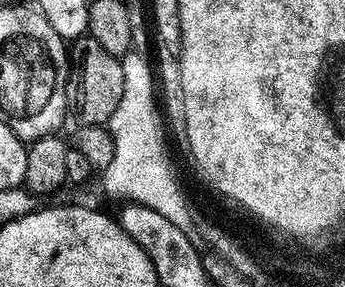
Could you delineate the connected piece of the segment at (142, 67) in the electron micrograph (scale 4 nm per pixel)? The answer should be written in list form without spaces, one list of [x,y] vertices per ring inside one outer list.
[[[132,49],[120,58],[122,73],[124,74],[124,88],[121,101],[114,109],[113,117],[107,124],[108,134],[113,138],[113,160],[102,170],[103,187],[113,197],[121,197],[153,208],[156,212],[163,209],[163,203],[173,205],[186,203],[187,199],[183,187],[175,187],[162,148],[169,145],[165,138],[165,131],[161,115],[155,101],[155,85],[153,73],[148,61]]]

